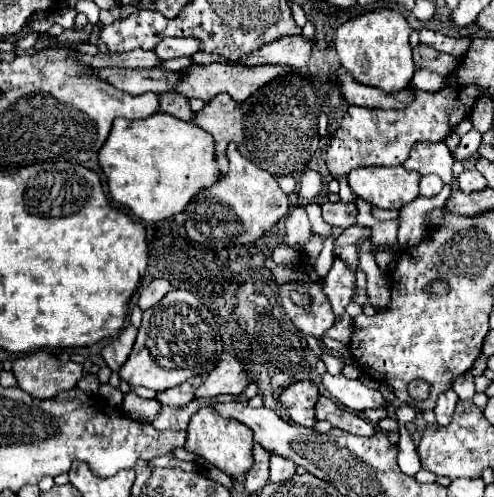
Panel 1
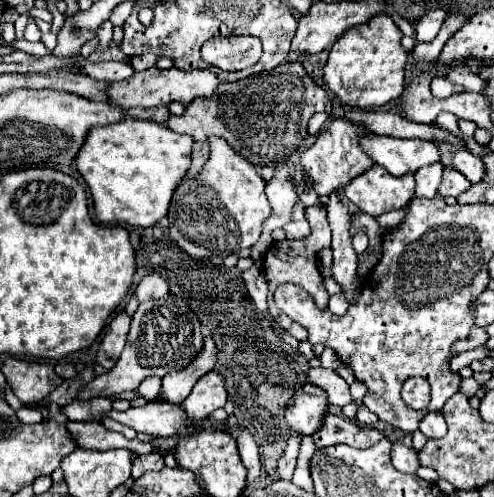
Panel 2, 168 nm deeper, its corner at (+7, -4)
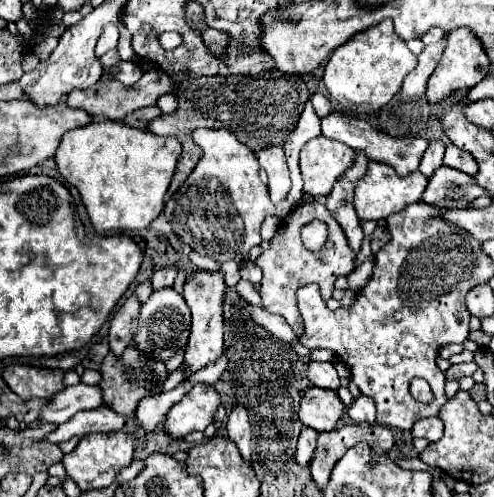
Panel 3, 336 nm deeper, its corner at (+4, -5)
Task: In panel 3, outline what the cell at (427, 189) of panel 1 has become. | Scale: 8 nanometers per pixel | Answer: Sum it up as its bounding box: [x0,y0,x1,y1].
[420,141,446,179]

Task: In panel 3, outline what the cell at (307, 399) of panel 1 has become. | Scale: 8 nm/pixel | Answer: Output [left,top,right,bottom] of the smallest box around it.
[298,387,344,431]

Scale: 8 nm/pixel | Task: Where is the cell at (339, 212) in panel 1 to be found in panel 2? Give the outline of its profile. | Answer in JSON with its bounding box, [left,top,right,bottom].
[263,206,331,340]

